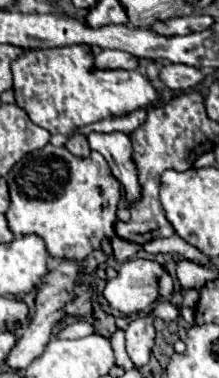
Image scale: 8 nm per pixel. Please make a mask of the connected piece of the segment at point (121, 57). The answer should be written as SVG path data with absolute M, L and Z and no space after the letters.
M102 50L94 58L94 68L98 70L136 70L138 68L138 58L134 58L128 52L122 50Z

